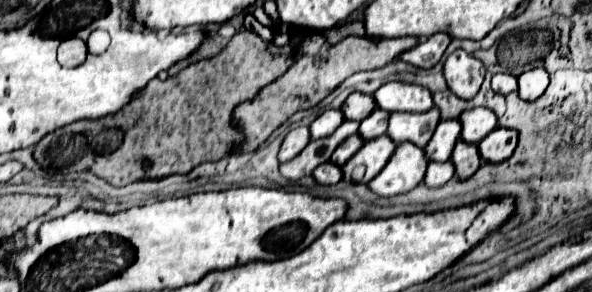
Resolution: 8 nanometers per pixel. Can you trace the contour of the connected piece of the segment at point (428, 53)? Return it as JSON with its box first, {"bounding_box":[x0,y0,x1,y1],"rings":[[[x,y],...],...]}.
{"bounding_box":[396,33,450,69],"rings":[[[436,33],[436,35],[428,37],[426,41],[420,41],[416,47],[400,53],[396,57],[396,61],[404,61],[404,63],[410,63],[414,67],[430,69],[440,61],[448,43],[450,43],[450,37],[446,33]]]}

